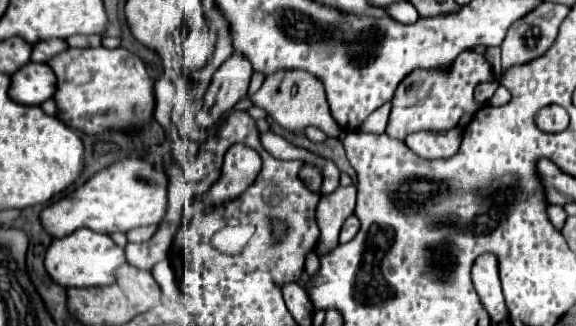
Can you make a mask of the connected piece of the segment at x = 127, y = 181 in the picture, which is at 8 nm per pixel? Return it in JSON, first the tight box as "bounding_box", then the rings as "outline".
{"bounding_box":[41,157,167,237],"outline":[[[129,157],[97,171],[81,187],[41,211],[41,225],[51,237],[65,237],[79,227],[105,235],[143,225],[159,225],[167,209],[167,175],[149,161]]]}

